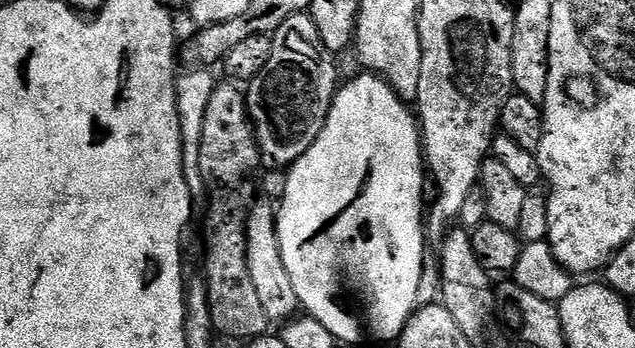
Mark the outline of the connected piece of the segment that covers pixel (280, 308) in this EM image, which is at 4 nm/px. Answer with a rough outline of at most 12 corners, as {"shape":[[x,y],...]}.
{"shape":[[275,204],[246,222],[248,273],[271,324],[299,314]]}

